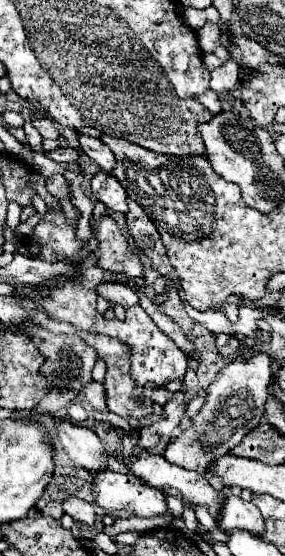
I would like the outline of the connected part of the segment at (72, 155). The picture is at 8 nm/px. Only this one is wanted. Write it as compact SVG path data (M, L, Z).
M66 147L66 149L56 149L56 151L48 151L46 157L58 161L58 163L74 163L78 159L78 151L74 147Z

